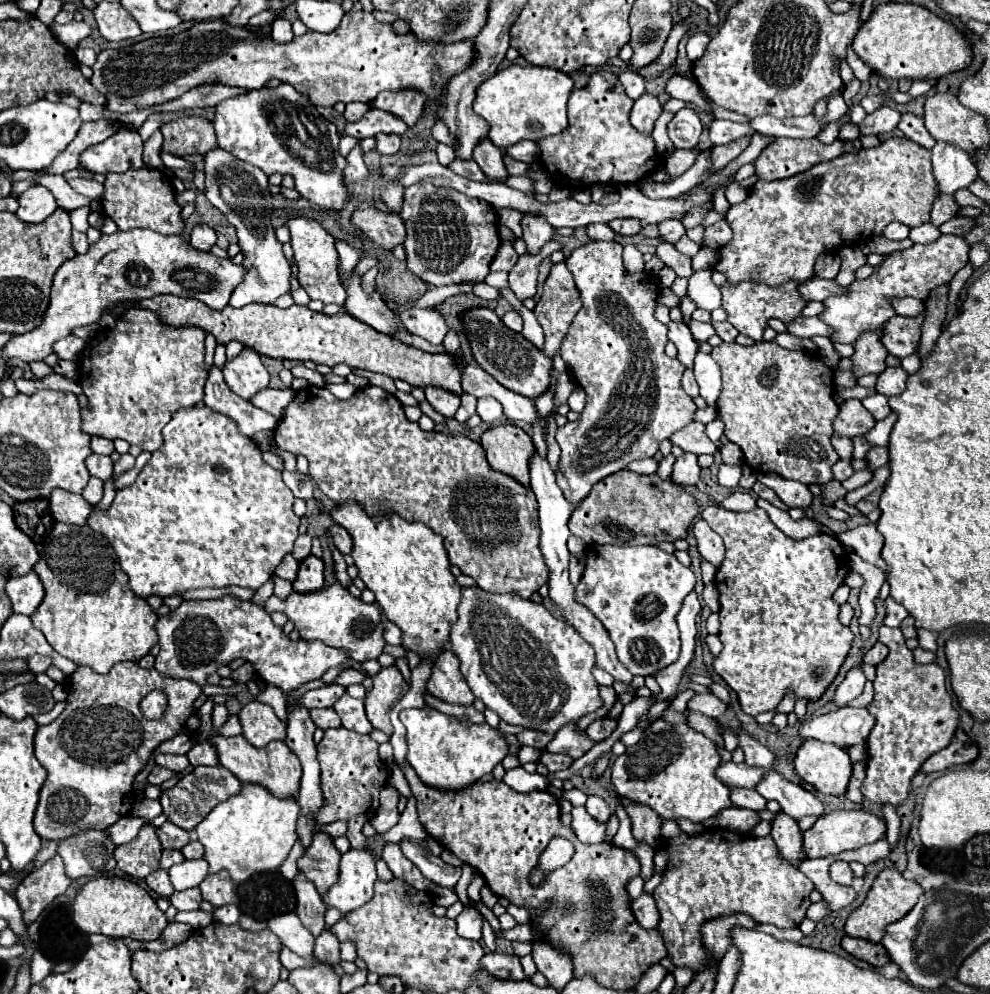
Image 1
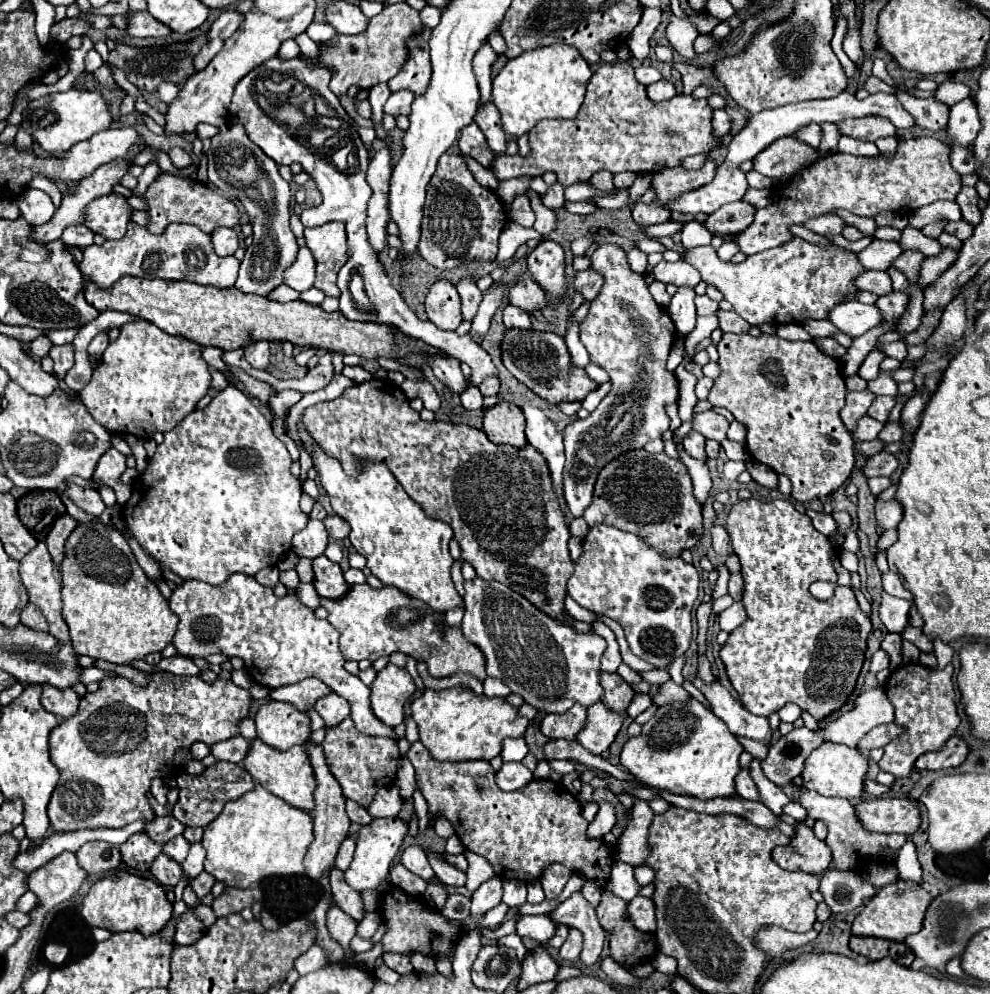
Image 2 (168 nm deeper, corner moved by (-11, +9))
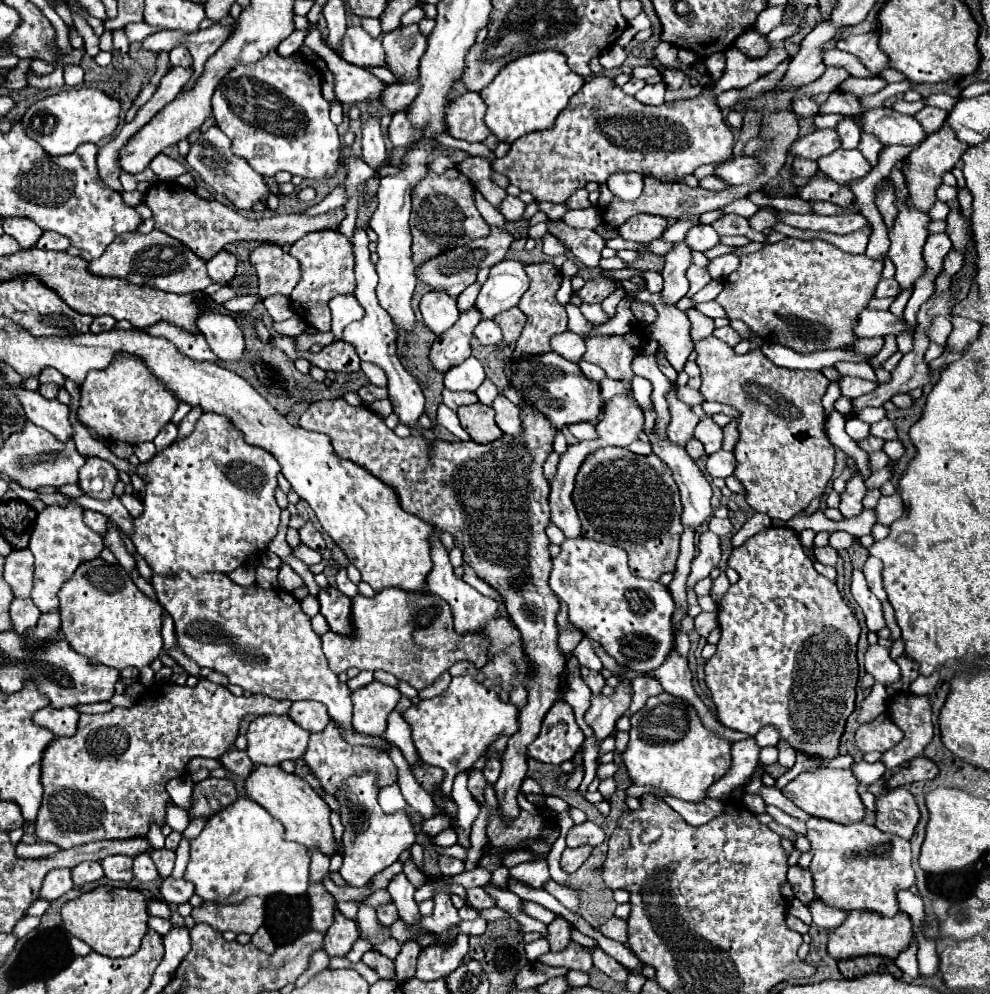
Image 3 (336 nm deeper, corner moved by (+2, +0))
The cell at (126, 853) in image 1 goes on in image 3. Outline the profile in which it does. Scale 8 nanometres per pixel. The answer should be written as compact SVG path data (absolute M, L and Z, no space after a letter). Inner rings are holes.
M114 854L104 858L100 864L104 868L104 874L110 880L120 880L120 882L130 882L134 878L132 874L132 856L124 856L124 854Z

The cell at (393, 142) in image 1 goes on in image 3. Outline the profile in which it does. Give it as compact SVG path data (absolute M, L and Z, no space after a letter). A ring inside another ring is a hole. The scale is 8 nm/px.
M404 112L392 116L392 122L388 126L388 140L392 142L394 148L408 146L408 140L412 140L412 132L408 132L408 120Z

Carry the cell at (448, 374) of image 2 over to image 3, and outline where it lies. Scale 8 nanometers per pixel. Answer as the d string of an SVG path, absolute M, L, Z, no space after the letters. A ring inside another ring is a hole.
M470 308L468 312L460 314L458 322L444 336L436 338L430 350L430 364L436 372L444 376L452 366L472 356L470 342L478 322L480 322L480 314L476 312L476 308Z

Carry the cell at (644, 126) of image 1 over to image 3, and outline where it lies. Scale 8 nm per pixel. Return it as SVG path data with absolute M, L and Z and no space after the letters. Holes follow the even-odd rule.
M658 82L658 84L646 84L634 98L642 104L650 104L650 106L660 106L664 104L664 92L666 92L666 86L664 82Z

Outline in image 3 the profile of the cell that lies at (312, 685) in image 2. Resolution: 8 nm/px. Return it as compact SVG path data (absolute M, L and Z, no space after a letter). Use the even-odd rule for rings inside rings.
M202 678L194 688L190 686L156 685L152 687L151 694L146 700L136 700L136 704L132 704L130 708L120 708L116 706L114 710L106 712L106 714L82 714L78 720L78 730L76 736L64 736L64 738L54 738L42 756L42 786L44 786L44 798L42 798L42 806L38 810L38 818L36 818L36 836L42 842L52 842L60 848L72 848L78 844L88 844L88 842L96 842L96 840L122 840L122 838L134 838L134 836L146 836L150 822L158 822L158 826L164 824L164 812L166 812L166 802L170 800L168 792L166 792L166 782L172 778L178 778L186 772L186 764L190 758L194 756L204 756L204 758L220 758L226 750L230 750L234 746L232 742L232 732L236 734L240 728L240 720L248 714L248 712L256 712L256 716L262 714L288 714L288 708L292 706L290 700L274 700L270 696L262 696L262 694L254 694L250 698L246 696L234 696L226 686L218 686L206 678Z

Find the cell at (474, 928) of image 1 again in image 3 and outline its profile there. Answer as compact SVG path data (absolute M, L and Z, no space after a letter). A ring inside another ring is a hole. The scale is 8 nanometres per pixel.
M470 888L470 890L466 890L466 904L470 906L470 908L490 908L490 906L494 906L494 900L482 890L482 888Z

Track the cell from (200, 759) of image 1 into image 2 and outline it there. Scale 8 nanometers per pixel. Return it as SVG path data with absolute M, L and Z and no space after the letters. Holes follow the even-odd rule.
M241 735L231 737L227 741L211 745L211 755L215 755L219 761L231 761L231 763L241 763L249 751L249 741Z

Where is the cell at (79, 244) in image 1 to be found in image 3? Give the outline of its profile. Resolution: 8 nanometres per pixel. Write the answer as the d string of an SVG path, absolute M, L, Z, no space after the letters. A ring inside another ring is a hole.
M46 230L46 232L40 236L36 248L40 248L40 250L62 250L62 252L64 252L64 250L70 248L70 240L68 240L66 236L60 236L58 232Z

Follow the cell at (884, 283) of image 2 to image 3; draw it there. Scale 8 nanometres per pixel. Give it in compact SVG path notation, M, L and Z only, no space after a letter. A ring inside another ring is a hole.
M880 280L880 284L876 286L876 292L874 292L874 298L894 298L896 294L900 292L900 288L896 288L896 280Z

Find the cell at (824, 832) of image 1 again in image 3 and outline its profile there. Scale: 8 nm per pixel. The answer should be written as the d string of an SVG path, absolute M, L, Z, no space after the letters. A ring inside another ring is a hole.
M906 788L886 792L876 800L876 828L910 840L920 820L914 796Z

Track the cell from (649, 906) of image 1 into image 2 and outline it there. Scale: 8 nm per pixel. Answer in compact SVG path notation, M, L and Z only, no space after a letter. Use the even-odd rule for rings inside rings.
M637 895L635 899L629 901L627 913L629 913L629 919L633 921L633 927L637 927L639 931L645 931L645 933L655 931L657 921L655 921L655 903L653 903L653 899Z

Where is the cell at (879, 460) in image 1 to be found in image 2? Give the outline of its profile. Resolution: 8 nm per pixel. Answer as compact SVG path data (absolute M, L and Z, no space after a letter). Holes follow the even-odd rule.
M899 421L893 423L885 423L885 427L879 433L879 439L883 439L885 443L893 443L893 441L901 441L903 437L903 427Z

